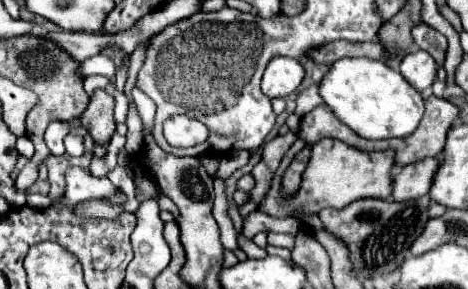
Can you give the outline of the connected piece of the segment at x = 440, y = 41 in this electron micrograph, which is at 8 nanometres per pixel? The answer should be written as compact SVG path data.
M417 23L411 29L413 41L419 49L427 51L437 63L445 61L445 51L447 51L447 37L441 35L437 29L425 25L425 23Z

